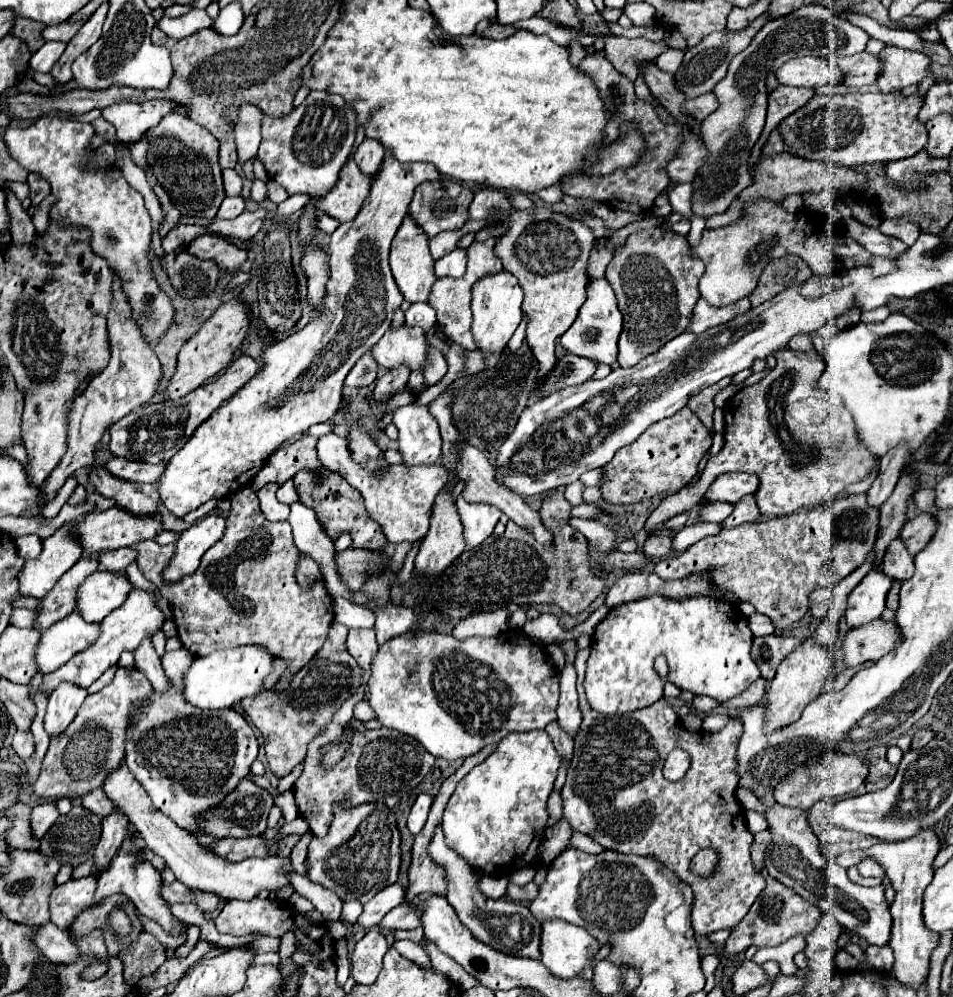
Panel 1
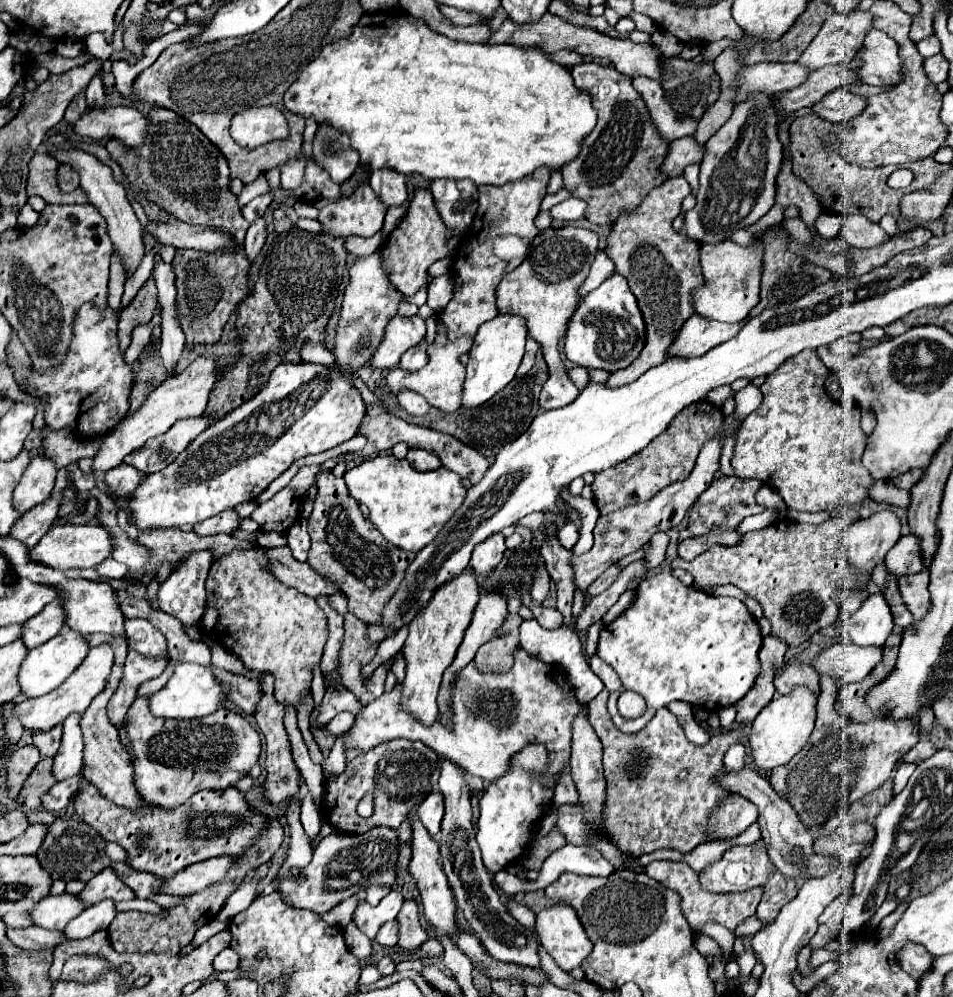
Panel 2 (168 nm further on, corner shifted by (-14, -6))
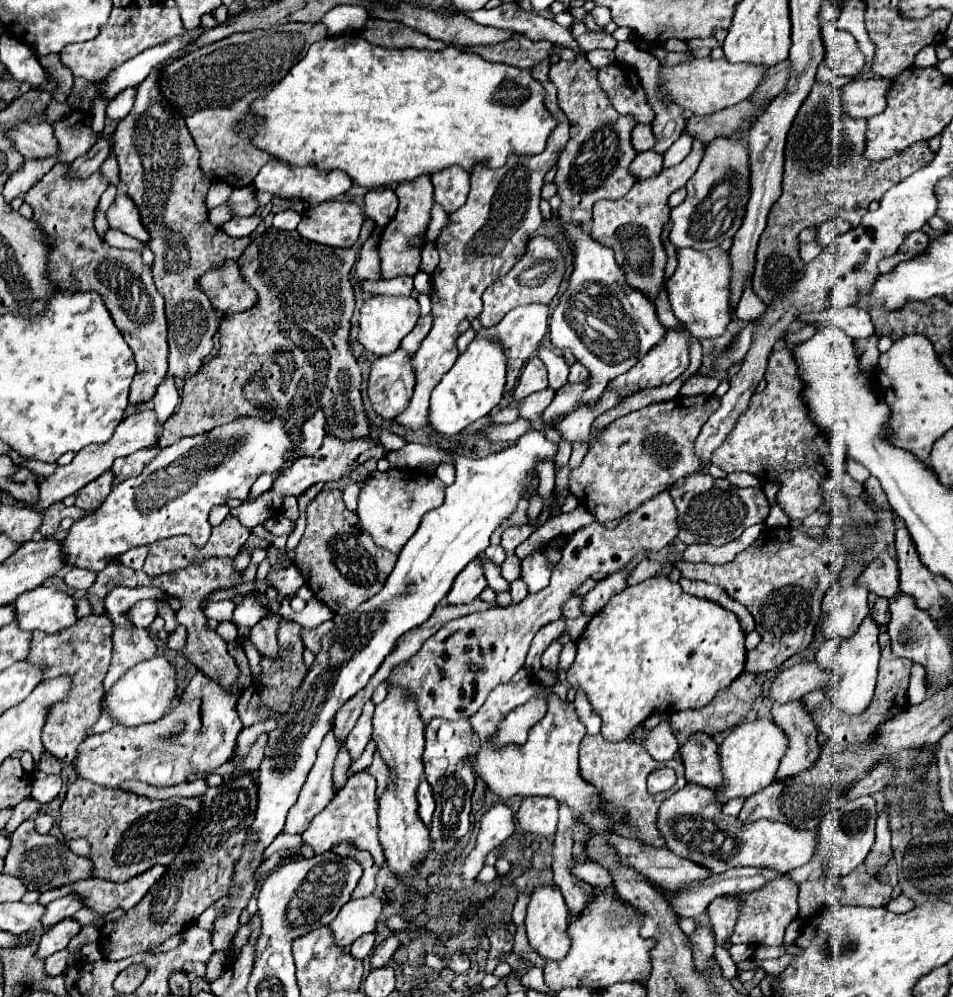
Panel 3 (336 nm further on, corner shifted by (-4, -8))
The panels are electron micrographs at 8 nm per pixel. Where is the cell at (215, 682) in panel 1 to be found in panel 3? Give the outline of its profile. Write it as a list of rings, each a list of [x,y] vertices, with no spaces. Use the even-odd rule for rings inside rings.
[[[153,657],[143,663],[131,667],[103,697],[101,697],[101,711],[107,711],[115,725],[123,727],[137,727],[145,723],[159,721],[177,699],[175,695],[175,669],[167,663],[165,657]]]

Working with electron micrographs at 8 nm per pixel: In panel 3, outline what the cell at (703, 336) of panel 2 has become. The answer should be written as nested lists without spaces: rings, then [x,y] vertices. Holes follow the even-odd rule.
[[[669,329],[669,335],[665,335],[665,343],[661,343],[661,347],[655,347],[649,355],[645,355],[645,359],[641,359],[641,363],[637,363],[635,367],[631,367],[629,371],[625,371],[623,375],[619,375],[613,381],[609,381],[607,389],[615,391],[623,399],[627,395],[633,395],[637,391],[647,389],[647,387],[651,389],[651,387],[659,387],[659,385],[671,383],[689,365],[689,339],[691,339],[689,331]]]

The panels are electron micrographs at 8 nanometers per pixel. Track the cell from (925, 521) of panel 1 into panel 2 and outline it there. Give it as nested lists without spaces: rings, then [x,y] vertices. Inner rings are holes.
[[[905,535],[901,537],[891,553],[887,553],[885,557],[885,565],[889,569],[889,573],[893,573],[895,577],[901,577],[903,573],[919,573],[923,571],[923,549],[921,549],[921,539],[915,535]]]

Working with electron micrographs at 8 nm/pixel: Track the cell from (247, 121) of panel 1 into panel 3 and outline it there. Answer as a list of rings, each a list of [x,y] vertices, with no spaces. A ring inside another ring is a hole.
[[[221,205],[221,207],[215,207],[209,211],[209,223],[213,223],[215,227],[221,227],[223,223],[227,223],[229,219],[233,217],[229,205]]]

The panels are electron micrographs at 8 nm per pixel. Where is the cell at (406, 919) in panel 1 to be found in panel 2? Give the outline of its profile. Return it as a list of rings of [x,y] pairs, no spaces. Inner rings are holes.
[[[395,919],[395,921],[385,923],[385,925],[379,929],[375,941],[377,941],[379,945],[383,945],[383,947],[395,947],[397,941],[399,941],[399,921]]]

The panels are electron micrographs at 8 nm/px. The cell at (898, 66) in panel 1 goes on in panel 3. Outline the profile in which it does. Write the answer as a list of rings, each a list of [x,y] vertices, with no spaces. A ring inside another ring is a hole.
[[[835,23],[821,25],[821,39],[825,45],[825,59],[827,65],[839,77],[861,77],[865,67],[865,57],[857,47],[857,41],[851,33],[839,29]]]

